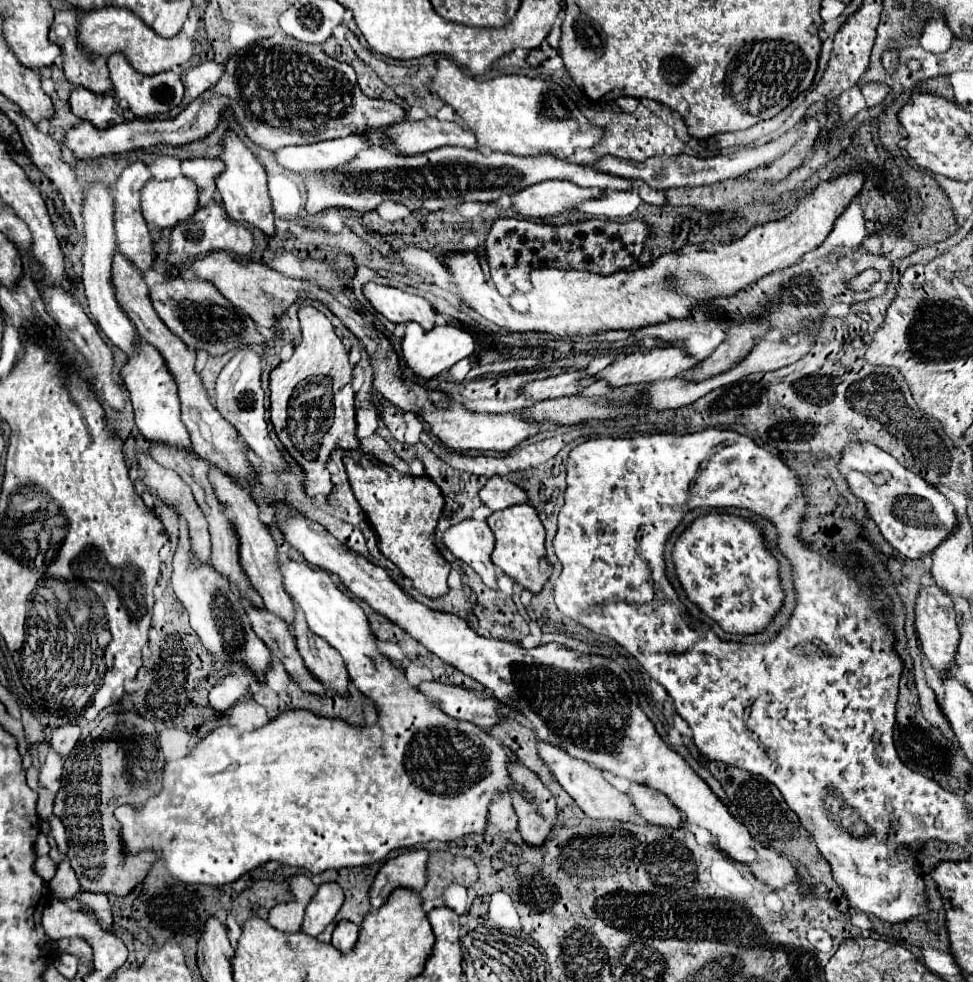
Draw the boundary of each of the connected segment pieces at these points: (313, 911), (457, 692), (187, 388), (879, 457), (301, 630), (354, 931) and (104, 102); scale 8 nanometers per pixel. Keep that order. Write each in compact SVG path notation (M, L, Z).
M335 884L319 886L317 894L305 908L301 932L317 938L327 928L327 924L333 922L341 906L343 906L343 890L339 890L339 886Z
M435 680L421 682L417 690L433 704L437 704L439 710L449 718L471 722L481 728L487 728L497 722L497 700L493 696L479 700L459 686L447 686Z
M121 252L113 254L113 286L115 286L115 294L117 294L121 308L135 322L141 338L161 352L167 368L171 370L171 374L179 386L181 420L191 434L195 454L199 454L201 458L205 458L209 462L215 462L215 466L223 466L223 470L227 470L227 474L231 474L233 478L237 478L239 482L245 484L247 476L253 470L245 456L245 444L237 442L237 438L235 438L237 430L231 424L227 424L225 418L211 406L207 390L203 388L199 374L195 372L195 352L189 350L175 334L171 334L171 330L167 330L167 326L155 314L151 300L149 300L149 288L145 284L145 276Z
M849 442L841 450L837 470L847 480L851 494L865 504L869 518L879 526L883 538L907 558L929 554L951 534L949 530L955 528L953 504L939 494L935 486L927 484L921 476L901 466L889 452L871 442Z
M297 608L295 612L295 640L297 640L297 650L307 666L307 670L323 684L333 688L339 696L347 696L349 690L349 678L347 670L343 666L343 660L335 650L323 642L317 634L311 634L307 628L307 622L303 618L303 612Z
M341 920L333 932L333 946L341 952L341 954L349 954L359 938L359 926L355 926L353 922Z
M75 86L69 96L71 110L77 118L91 122L97 128L113 126L123 122L123 108L117 104L113 94L95 94L81 86Z

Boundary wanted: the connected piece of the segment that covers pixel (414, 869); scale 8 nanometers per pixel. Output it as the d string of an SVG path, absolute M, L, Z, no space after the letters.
M425 848L409 850L393 860L387 860L371 886L371 906L383 906L397 888L413 888L421 892L427 882L427 860L429 850Z

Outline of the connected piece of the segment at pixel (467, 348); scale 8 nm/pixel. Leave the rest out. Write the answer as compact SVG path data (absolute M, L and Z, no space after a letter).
M417 322L405 324L405 338L403 338L403 358L407 366L421 378L429 380L439 376L443 370L449 370L459 360L471 356L475 350L475 340L467 330L461 330L457 326L435 326L433 330L423 330Z

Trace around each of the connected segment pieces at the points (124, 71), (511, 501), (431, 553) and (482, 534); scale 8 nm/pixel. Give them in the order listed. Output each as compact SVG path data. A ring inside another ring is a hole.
M115 52L107 58L107 66L109 66L109 74L111 74L111 84L113 84L113 94L119 100L125 100L129 110L135 116L151 116L151 114L165 114L171 112L173 108L177 108L183 100L183 84L181 84L181 76L175 72L159 72L153 76L141 74L137 72L127 58L123 56L123 52Z
M501 476L489 478L487 484L481 488L479 498L481 498L481 502L483 502L487 508L491 508L493 512L495 512L495 510L505 510L505 508L509 508L509 506L527 502L525 492L523 492L519 486L515 486L513 482L501 478Z
M345 456L343 464L353 494L361 504L369 524L377 532L381 554L389 558L421 594L431 598L443 596L449 590L447 576L451 566L439 554L433 542L435 524L443 510L443 494L439 486L427 476L413 478L409 474L399 474L395 468L381 462L377 464L369 456L363 456L359 462Z
M469 518L449 526L443 534L443 542L455 558L469 564L489 588L497 590L495 566L491 562L495 538L485 520Z

